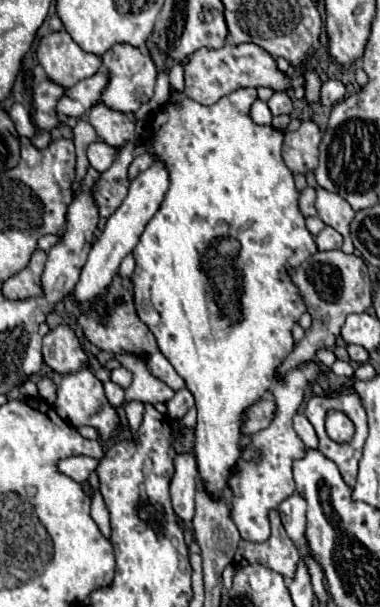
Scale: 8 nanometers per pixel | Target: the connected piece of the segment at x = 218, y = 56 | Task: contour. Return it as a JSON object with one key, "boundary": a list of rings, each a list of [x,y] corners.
{"boundary":[[[226,44],[220,50],[198,50],[194,52],[194,56],[190,58],[190,62],[184,66],[184,78],[186,78],[186,96],[190,96],[190,100],[196,100],[198,104],[206,104],[212,106],[214,102],[218,102],[222,96],[236,92],[238,88],[244,86],[266,86],[272,90],[288,90],[290,86],[300,86],[300,78],[288,80],[286,74],[282,74],[276,68],[274,58],[258,48],[256,44],[240,44],[240,46],[232,46]]]}

